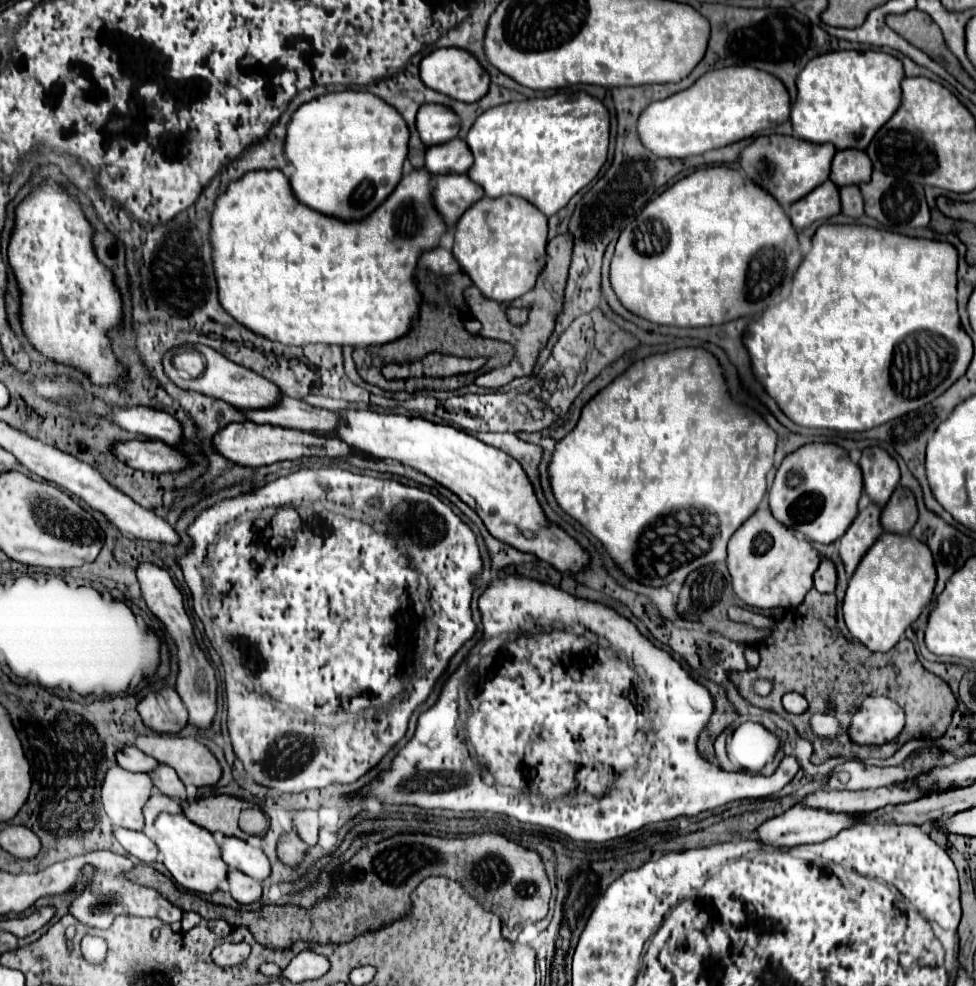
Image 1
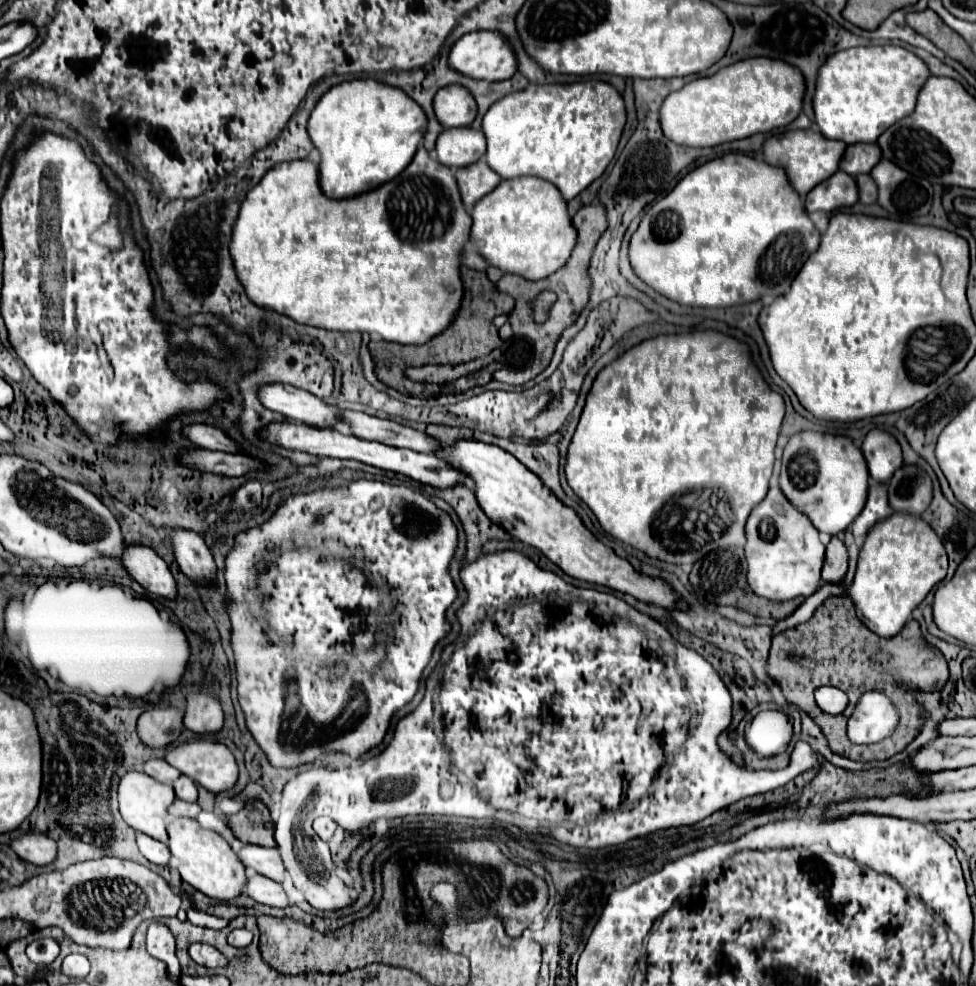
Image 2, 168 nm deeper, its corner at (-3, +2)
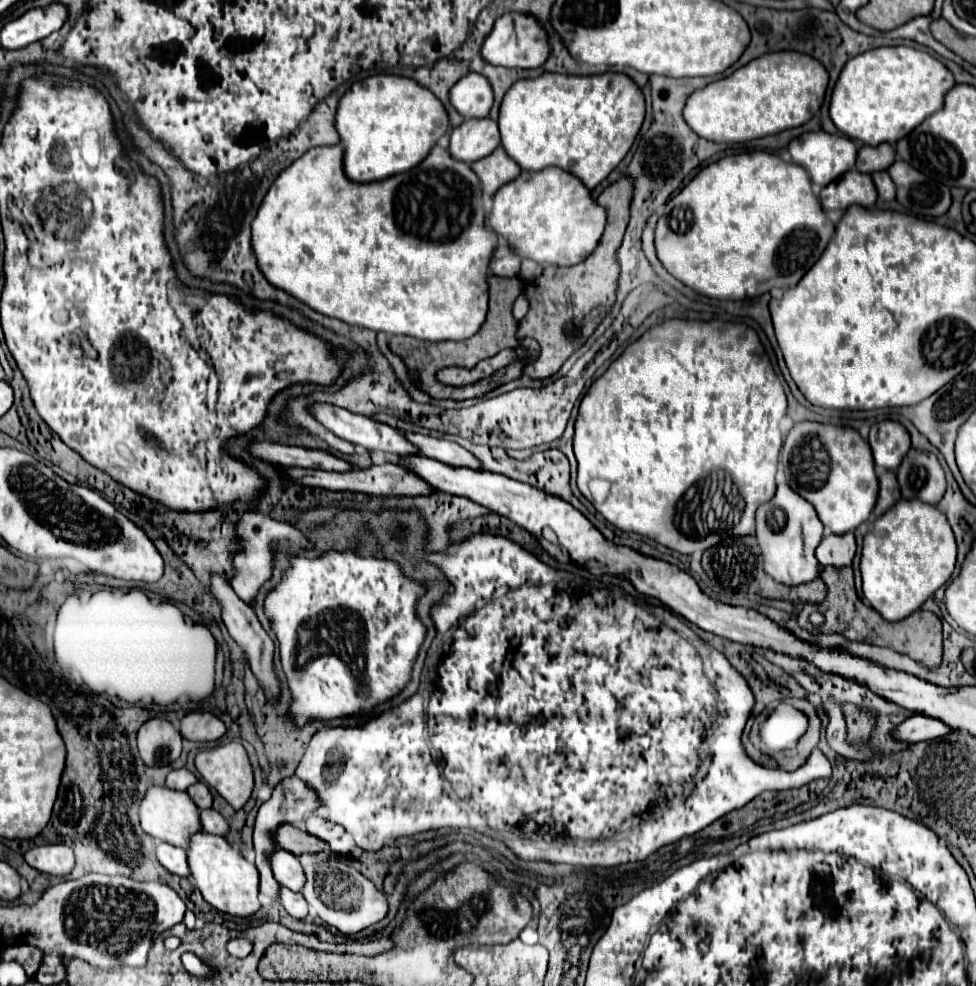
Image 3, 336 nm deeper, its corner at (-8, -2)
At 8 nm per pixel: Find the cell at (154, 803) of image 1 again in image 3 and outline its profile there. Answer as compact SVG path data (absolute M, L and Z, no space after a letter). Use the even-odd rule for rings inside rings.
M202 810L200 812L202 818L202 830L208 834L216 834L216 836L226 836L230 832L230 824L226 822L226 818L222 814L218 814L216 810Z

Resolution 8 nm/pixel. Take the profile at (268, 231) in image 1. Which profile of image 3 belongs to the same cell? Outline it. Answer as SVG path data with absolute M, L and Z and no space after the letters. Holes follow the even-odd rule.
M320 146L310 148L304 156L300 156L294 164L290 164L270 186L254 222L252 222L252 248L258 258L258 266L268 278L270 284L276 288L286 290L288 294L296 296L298 300L306 302L310 308L338 318L342 322L364 326L376 332L388 332L388 334L408 334L420 340L466 340L472 338L488 310L488 290L486 290L486 276L490 276L490 254L494 254L494 246L498 244L498 236L486 226L486 212L482 204L482 184L478 182L478 176L474 170L470 170L470 164L458 162L450 156L448 150L442 150L440 146L434 146L426 160L422 160L418 166L414 166L408 172L402 172L392 178L384 178L382 182L350 182L346 174L342 172L342 146Z

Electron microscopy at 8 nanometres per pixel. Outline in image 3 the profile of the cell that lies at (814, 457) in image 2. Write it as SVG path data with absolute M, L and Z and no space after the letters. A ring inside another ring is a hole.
M804 420L804 422L798 422L788 432L782 452L786 458L784 474L786 474L788 484L794 488L794 492L798 492L804 500L808 500L816 508L818 518L826 530L834 534L846 534L846 532L856 530L862 522L870 518L870 512L878 498L878 478L874 472L874 460L870 454L870 446L856 430Z

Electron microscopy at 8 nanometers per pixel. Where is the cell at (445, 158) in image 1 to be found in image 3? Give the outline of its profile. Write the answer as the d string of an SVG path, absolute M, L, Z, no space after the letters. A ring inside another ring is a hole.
M468 118L450 134L450 154L472 164L500 146L498 124L492 118Z

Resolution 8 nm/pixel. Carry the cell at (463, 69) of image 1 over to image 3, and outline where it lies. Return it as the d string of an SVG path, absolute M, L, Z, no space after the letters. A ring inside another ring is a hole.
M504 14L494 24L492 32L484 40L482 56L488 64L494 66L506 66L506 68L538 68L546 62L550 56L550 44L548 34L542 28L542 24L536 18L530 18L530 14Z

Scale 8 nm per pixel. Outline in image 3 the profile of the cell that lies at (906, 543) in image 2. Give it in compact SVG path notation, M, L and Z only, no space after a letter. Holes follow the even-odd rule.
M900 500L898 506L882 514L882 518L874 518L872 530L864 536L864 548L860 560L864 598L888 622L902 620L910 612L916 612L926 598L930 598L942 584L946 584L946 580L954 572L954 566L956 566L956 540L946 514L926 502Z

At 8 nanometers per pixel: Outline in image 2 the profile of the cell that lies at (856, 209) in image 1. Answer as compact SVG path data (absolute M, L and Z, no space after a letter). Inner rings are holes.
M861 174L855 178L859 188L859 202L861 204L873 204L877 200L877 186L869 174Z

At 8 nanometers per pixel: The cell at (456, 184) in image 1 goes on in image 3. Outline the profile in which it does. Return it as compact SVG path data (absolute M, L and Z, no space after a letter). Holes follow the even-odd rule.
M498 146L490 156L474 162L472 170L478 174L484 194L494 194L522 172L512 158L506 158L506 150L502 150L502 146Z

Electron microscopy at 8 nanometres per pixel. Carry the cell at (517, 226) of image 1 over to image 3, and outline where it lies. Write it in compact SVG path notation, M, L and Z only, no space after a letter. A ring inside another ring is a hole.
M558 166L538 172L522 170L514 182L508 182L496 192L488 226L508 238L522 258L532 258L542 264L574 266L586 260L598 246L606 226L606 208L592 198L592 192L582 186L580 178L558 170Z

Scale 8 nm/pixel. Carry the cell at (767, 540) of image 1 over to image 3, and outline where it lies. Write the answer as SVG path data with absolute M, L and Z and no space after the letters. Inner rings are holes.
M784 478L778 480L774 498L762 504L756 512L756 538L764 556L764 570L776 582L796 586L816 578L820 564L814 556L814 550L824 538L824 526L818 520L814 506L798 496Z

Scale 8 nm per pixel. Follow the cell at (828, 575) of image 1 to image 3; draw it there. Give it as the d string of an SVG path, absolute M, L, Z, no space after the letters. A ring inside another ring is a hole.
M854 532L826 534L816 550L816 558L822 566L850 566L856 552Z

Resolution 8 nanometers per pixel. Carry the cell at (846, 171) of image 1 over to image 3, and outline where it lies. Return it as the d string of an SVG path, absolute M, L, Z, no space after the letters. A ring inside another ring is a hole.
M886 142L880 146L862 146L858 150L856 168L866 174L872 174L878 170L888 170L894 162L894 156L896 156L894 146L886 144Z

